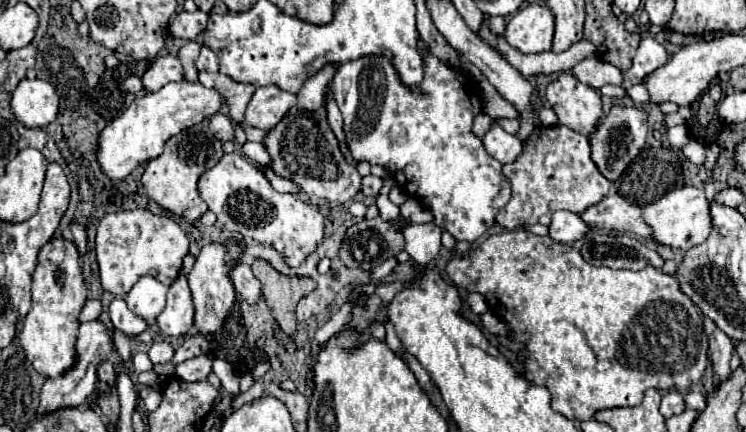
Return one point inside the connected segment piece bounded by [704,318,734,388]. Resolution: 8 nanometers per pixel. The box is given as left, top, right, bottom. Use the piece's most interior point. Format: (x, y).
(721, 349)

